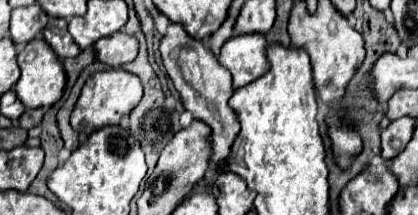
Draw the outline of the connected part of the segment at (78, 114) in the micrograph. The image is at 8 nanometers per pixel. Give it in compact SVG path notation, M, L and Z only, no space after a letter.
M123 68L95 72L85 82L81 96L79 96L79 100L71 112L71 126L75 132L93 134L95 130L103 128L103 126L119 124L121 118L127 116L131 112L131 108L135 108L135 104L139 104L141 96L143 96L143 88L141 88L141 82L135 74L125 72Z

